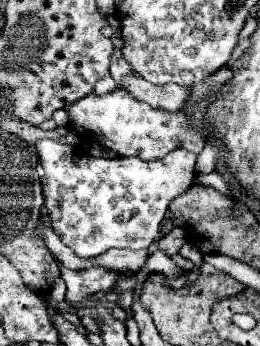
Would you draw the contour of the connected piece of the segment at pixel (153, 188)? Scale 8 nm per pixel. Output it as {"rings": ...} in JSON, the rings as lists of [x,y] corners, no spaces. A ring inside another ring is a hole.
{"rings":[[[39,140],[37,144],[39,162],[47,174],[47,210],[51,216],[53,230],[61,240],[81,258],[93,258],[109,248],[149,248],[153,240],[159,238],[161,224],[167,216],[167,208],[173,198],[185,194],[195,180],[195,160],[197,156],[177,148],[161,160],[141,160],[137,156],[121,158],[93,158],[87,152],[77,150],[75,146],[61,144],[55,140]]]}

